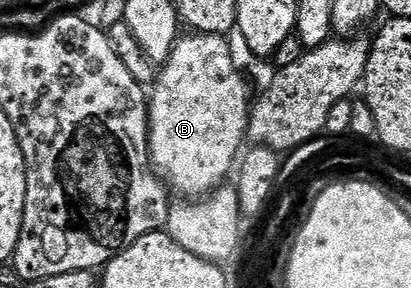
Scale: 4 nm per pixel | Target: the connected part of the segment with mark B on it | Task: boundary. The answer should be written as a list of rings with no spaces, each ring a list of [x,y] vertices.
[[[181,35],[150,88],[148,145],[152,151],[152,167],[173,193],[181,192],[186,196],[184,198],[204,198],[215,192],[229,179],[246,144],[250,111],[248,84],[236,69],[236,60],[228,42],[223,36]]]

